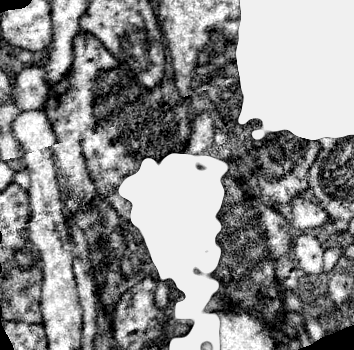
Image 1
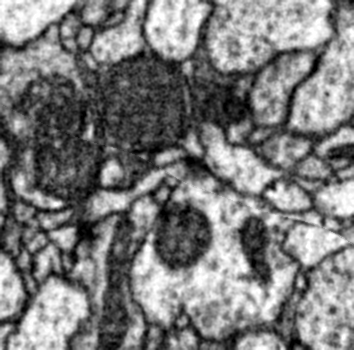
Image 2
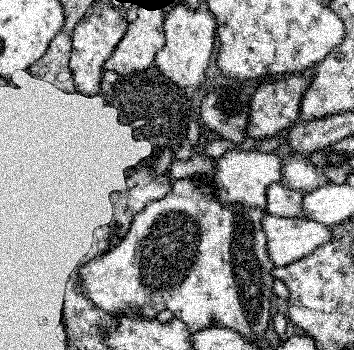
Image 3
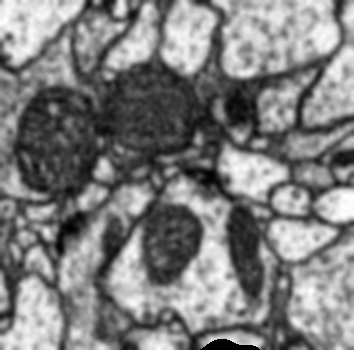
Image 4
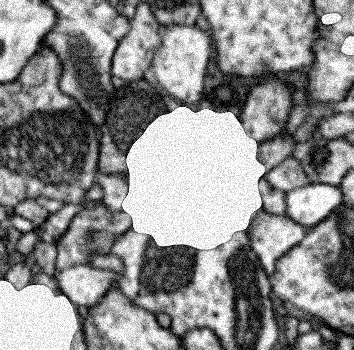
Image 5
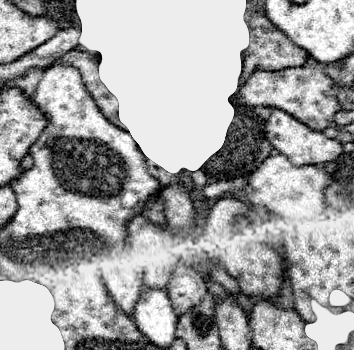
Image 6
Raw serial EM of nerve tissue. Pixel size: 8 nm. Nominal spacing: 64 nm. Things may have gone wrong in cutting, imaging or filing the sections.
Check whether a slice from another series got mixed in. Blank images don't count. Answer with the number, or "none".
1

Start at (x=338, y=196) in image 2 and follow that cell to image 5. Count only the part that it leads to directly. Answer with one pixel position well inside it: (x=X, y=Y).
(x=311, y=205)

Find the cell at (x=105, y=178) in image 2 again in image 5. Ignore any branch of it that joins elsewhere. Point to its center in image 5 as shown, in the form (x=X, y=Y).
(x=116, y=189)

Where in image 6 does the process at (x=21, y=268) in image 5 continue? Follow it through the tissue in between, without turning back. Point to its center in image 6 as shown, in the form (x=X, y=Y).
(x=35, y=6)

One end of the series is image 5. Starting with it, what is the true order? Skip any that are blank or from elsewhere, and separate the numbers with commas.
5, 6, 3, 4, 2

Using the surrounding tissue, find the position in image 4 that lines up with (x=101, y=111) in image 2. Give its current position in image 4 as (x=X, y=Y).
(x=113, y=117)

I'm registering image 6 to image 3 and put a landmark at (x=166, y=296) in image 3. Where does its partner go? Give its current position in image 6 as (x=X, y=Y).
(x=47, y=164)

